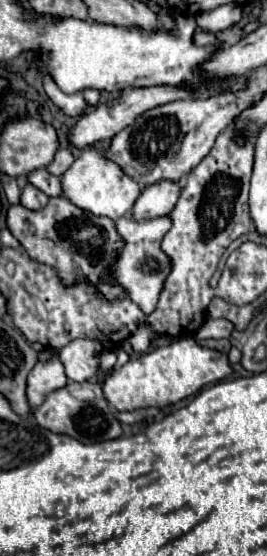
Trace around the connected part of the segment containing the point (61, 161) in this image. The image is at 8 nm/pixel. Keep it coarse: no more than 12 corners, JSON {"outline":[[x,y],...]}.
{"outline":[[59,149],[49,173],[63,175],[75,161],[71,149]]}

